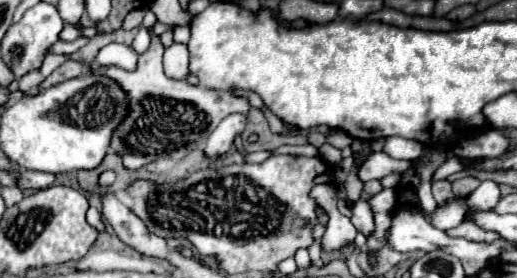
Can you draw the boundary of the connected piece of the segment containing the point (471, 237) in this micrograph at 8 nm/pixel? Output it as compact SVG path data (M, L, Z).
M465 217L457 227L447 229L445 231L449 237L459 237L459 239L467 239L467 241L475 241L475 243L491 243L499 239L497 231L483 231L475 221L471 221L469 217Z

